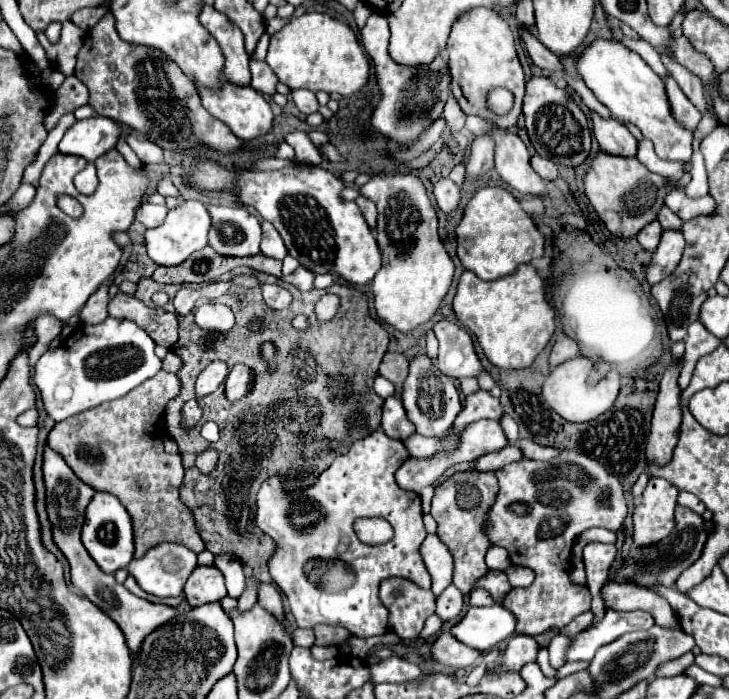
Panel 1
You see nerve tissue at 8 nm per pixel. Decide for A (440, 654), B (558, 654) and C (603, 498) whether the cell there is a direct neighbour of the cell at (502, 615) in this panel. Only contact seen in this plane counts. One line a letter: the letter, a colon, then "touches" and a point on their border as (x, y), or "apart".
A: touches (464, 643)
B: apart
C: touches (513, 613)

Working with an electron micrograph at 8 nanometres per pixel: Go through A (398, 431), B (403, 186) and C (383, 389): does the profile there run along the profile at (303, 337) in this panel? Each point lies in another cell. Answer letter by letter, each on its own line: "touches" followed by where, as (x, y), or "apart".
A: touches (381, 413)
B: touches (380, 319)
C: touches (374, 389)

